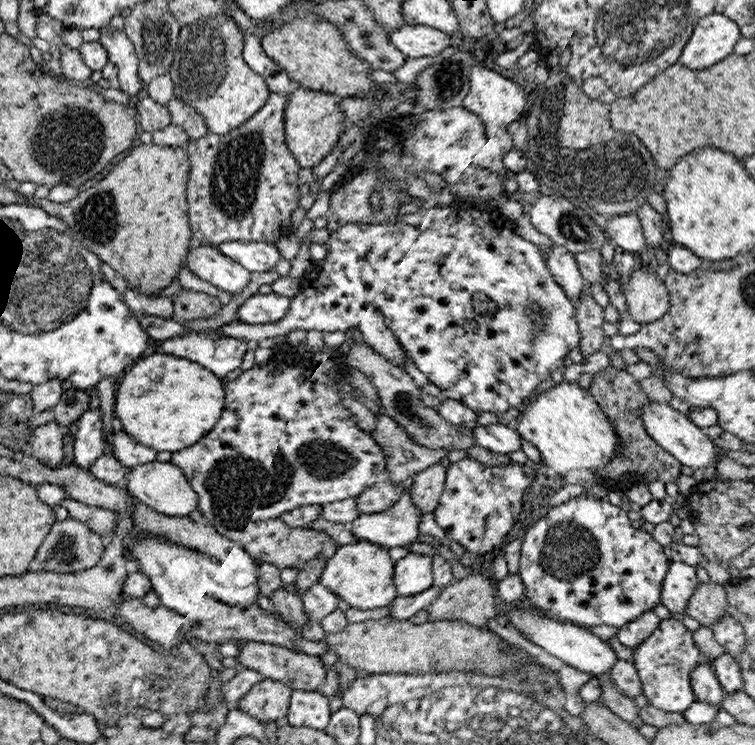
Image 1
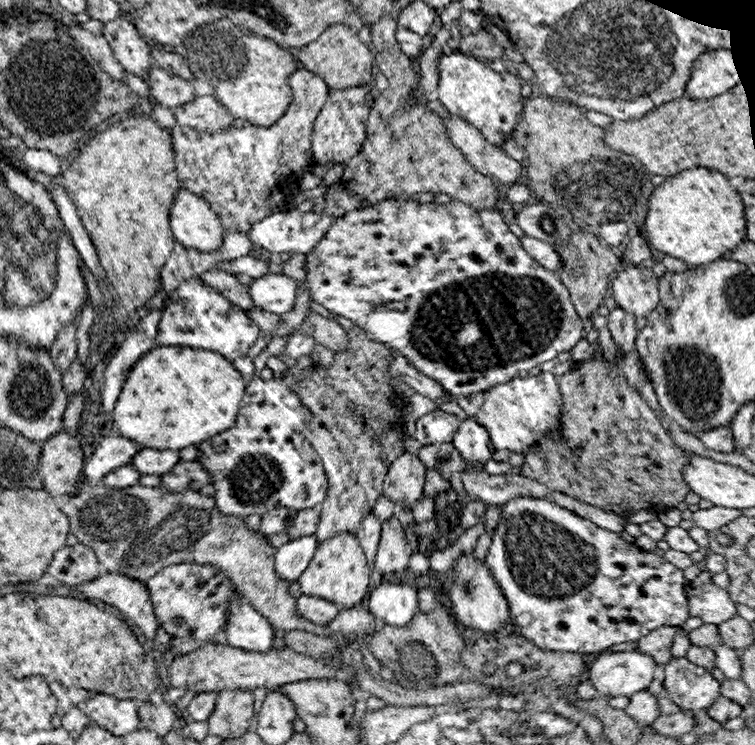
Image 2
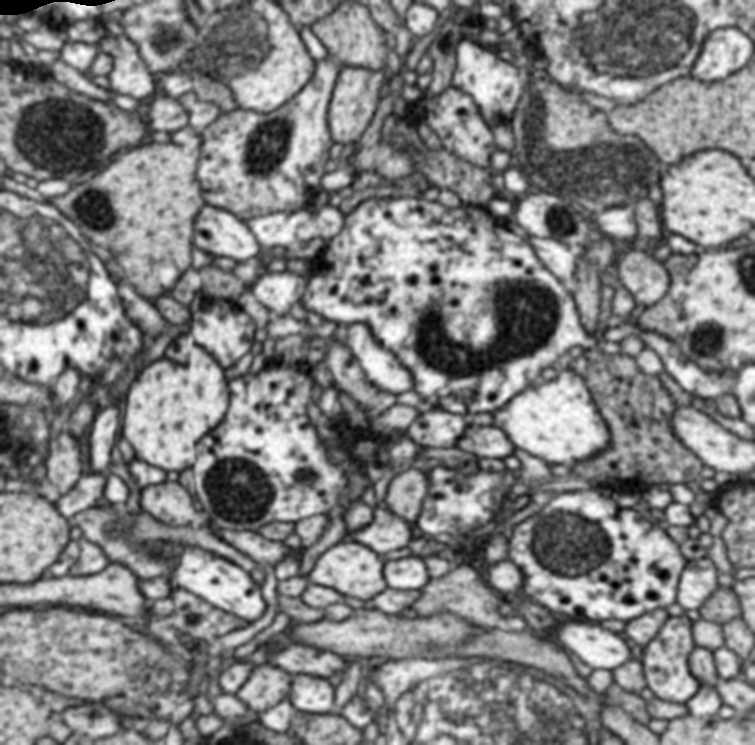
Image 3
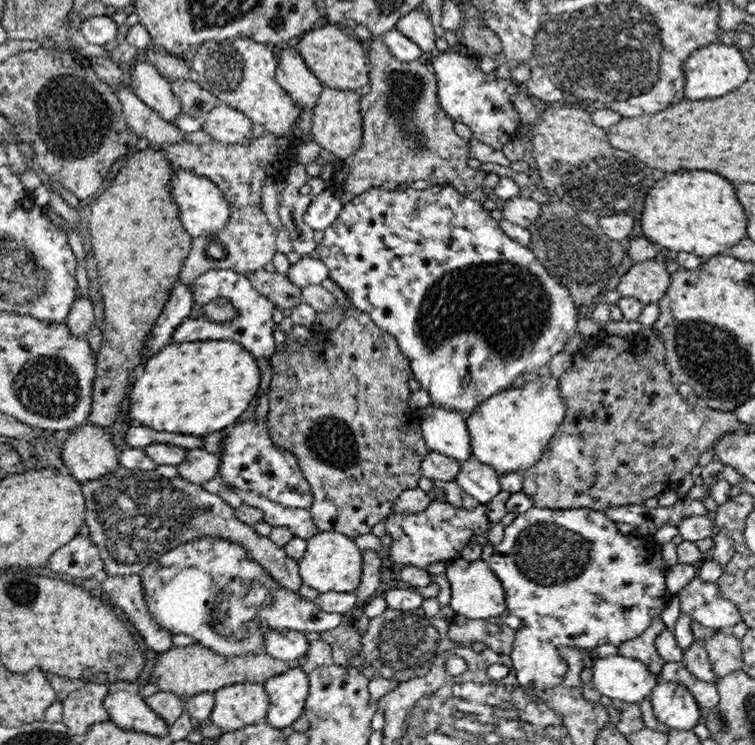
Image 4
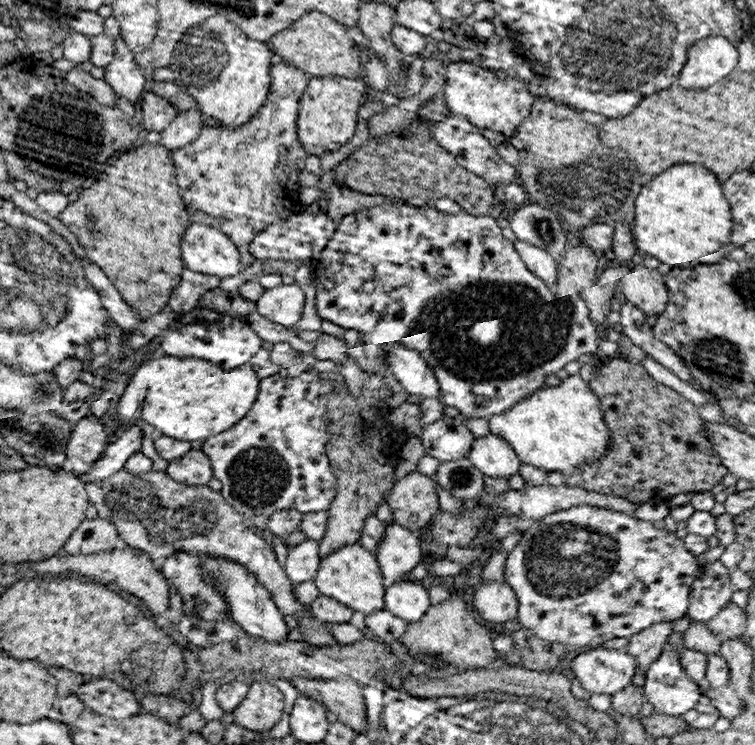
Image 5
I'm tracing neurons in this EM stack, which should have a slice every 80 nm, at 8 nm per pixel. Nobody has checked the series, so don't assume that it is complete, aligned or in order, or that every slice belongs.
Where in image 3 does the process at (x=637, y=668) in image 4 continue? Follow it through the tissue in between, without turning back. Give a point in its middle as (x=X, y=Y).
(x=601, y=649)

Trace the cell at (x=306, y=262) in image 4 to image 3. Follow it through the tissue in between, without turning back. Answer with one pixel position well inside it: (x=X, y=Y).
(x=284, y=292)

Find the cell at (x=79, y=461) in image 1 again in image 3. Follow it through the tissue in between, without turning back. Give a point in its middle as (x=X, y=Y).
(x=101, y=439)

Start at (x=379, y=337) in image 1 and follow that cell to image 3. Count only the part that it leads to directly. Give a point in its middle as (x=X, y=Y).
(x=383, y=370)

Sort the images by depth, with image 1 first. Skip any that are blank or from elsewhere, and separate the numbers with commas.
1, 3, 5, 2, 4

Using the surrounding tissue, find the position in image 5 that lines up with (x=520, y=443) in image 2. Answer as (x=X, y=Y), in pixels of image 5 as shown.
(x=550, y=454)

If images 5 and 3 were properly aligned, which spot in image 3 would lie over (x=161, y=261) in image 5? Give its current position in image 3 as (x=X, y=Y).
(x=166, y=253)

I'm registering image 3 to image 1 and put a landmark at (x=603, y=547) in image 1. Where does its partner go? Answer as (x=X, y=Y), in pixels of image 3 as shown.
(x=610, y=544)

